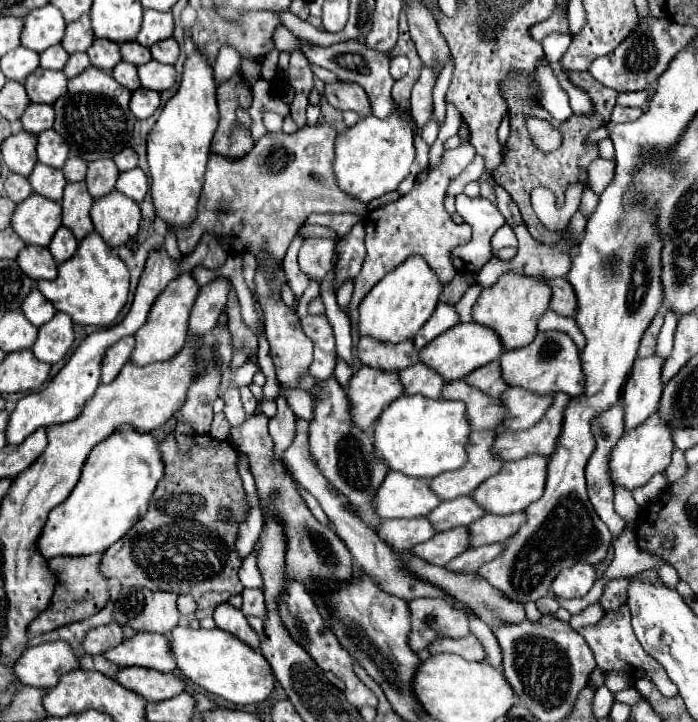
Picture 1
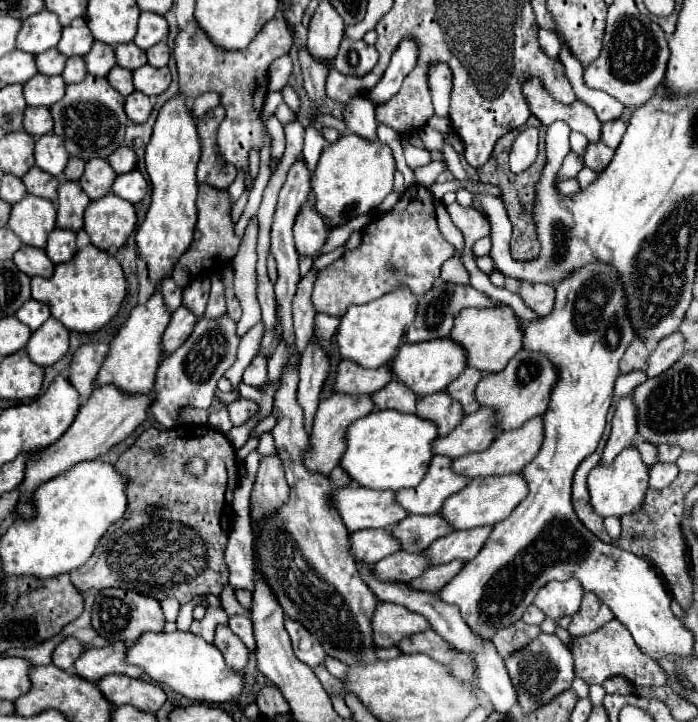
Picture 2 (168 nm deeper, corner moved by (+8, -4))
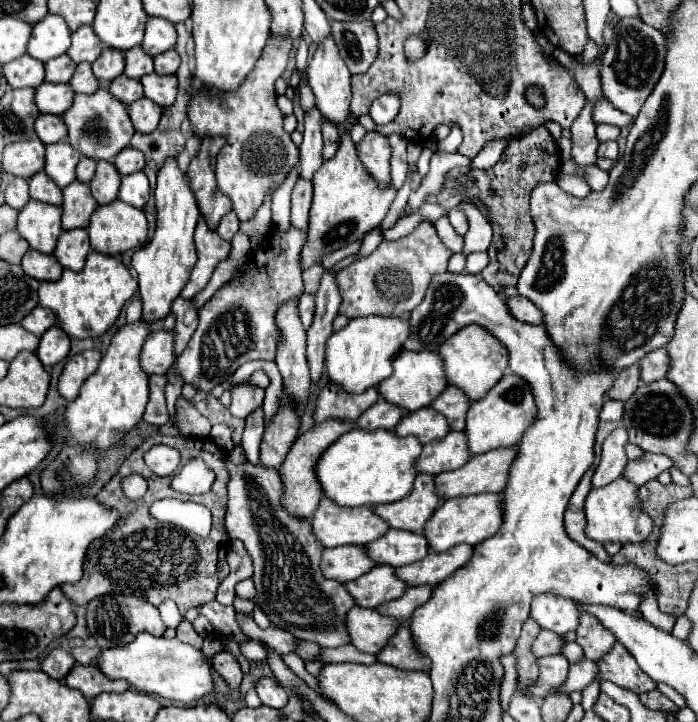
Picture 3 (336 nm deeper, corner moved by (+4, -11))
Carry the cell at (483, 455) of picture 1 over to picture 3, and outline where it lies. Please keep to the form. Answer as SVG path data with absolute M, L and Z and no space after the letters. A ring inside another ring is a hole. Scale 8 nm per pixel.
M419 474L413 482L413 490L409 496L375 506L373 512L389 524L389 528L409 530L409 532L423 532L425 522L441 504L441 498L433 492L433 476Z

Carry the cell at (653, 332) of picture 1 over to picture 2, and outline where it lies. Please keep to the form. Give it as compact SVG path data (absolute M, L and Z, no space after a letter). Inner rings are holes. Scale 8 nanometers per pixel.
M635 337L631 341L631 345L627 347L623 359L621 359L621 373L629 373L629 371L635 371L635 369L643 369L645 363L647 363L647 357L649 357L649 349L647 349L647 343L645 339L641 337Z

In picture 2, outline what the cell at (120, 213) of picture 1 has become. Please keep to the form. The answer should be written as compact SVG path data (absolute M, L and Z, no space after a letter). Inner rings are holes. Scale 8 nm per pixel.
M113 193L91 201L85 209L85 231L89 233L91 243L103 251L123 247L135 229L135 223L135 207Z

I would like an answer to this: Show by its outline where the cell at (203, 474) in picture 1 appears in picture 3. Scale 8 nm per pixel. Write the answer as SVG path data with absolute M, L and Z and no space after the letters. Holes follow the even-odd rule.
M151 436L141 448L137 448L133 454L127 456L119 472L109 480L109 484L97 494L99 502L119 500L119 504L125 504L125 510L131 510L125 520L113 526L111 532L107 532L103 538L95 540L85 556L83 562L83 578L77 584L65 584L61 586L63 594L75 602L75 604L87 604L89 600L117 592L123 596L137 596L143 600L149 600L151 604L161 604L161 600L173 600L181 614L185 614L193 604L211 602L217 594L217 586L221 584L221 562L225 554L225 546L229 546L229 538L225 536L225 508L227 508L227 496L225 496L225 464L221 460L225 458L225 452L215 446L211 440L205 438L185 438L185 436ZM153 444L169 444L181 454L191 454L189 458L201 458L211 470L215 470L217 480L211 486L211 490L203 496L187 496L173 492L169 488L169 478L161 478L151 474L147 464L143 462L143 454ZM129 474L141 474L149 482L149 490L143 498L131 502L123 496L121 480ZM159 498L179 498L179 500L193 500L201 502L213 512L213 528L207 538L199 538L195 534L189 534L181 528L171 528L169 524L161 524L149 514L149 506Z

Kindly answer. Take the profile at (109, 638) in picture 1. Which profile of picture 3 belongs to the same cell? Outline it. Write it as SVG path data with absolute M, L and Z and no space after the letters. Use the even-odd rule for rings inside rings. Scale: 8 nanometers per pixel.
M55 648L55 650L51 650L49 656L43 660L41 670L43 670L45 674L49 674L51 678L55 678L55 680L63 680L63 678L69 674L69 670L73 668L73 664L75 664L75 660L73 660L73 656L71 656L69 652L65 652L65 650L61 650L61 648Z

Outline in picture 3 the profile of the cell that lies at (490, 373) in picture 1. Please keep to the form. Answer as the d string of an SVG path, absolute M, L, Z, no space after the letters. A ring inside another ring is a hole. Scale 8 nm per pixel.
M445 388L433 402L431 408L435 408L439 414L443 414L449 422L451 430L463 430L465 428L465 416L469 410L469 402L457 388Z

